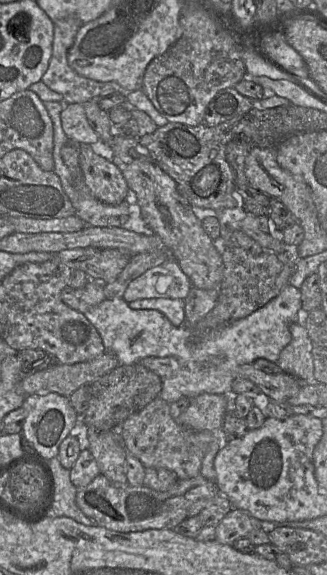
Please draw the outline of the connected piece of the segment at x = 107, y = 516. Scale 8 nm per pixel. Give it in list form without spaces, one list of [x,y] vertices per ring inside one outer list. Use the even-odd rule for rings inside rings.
[[[100,474],[89,485],[77,489],[76,503],[97,526],[129,533],[150,529],[173,530],[182,521],[197,516],[218,494],[216,482],[205,479],[201,474],[191,479],[178,479],[166,491],[156,491],[145,485],[117,487]]]

